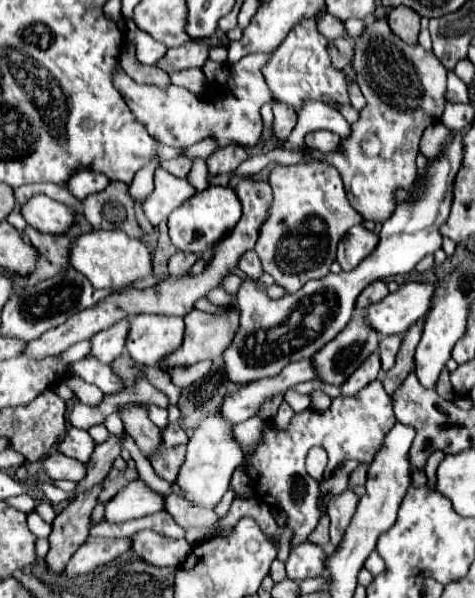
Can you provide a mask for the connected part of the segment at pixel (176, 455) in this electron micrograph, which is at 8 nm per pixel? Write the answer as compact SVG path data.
M176 445L172 449L158 447L156 453L148 455L148 461L152 463L158 477L166 479L168 483L174 483L174 479L178 477L178 467L184 461L184 455L186 455L186 445Z

